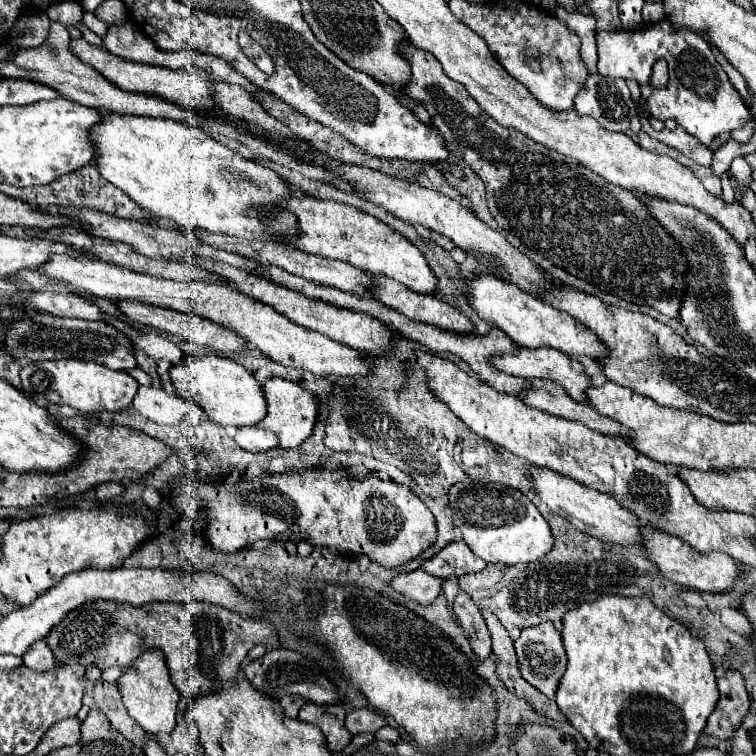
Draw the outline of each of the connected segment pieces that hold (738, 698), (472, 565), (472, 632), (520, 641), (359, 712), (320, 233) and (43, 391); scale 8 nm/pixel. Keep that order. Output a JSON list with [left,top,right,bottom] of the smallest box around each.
[[704,670,750,740],[422,540,486,578],[454,592,492,660],[514,622,566,700],[346,708,386,734],[288,196,438,294],[20,360,138,414]]

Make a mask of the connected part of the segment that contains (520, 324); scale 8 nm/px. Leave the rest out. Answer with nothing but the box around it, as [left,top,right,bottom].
[466,272,610,362]

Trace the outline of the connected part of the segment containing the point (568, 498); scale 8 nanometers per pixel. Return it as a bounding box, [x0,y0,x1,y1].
[530,468,646,546]

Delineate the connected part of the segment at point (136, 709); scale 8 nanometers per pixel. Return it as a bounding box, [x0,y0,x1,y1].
[116,648,178,734]

